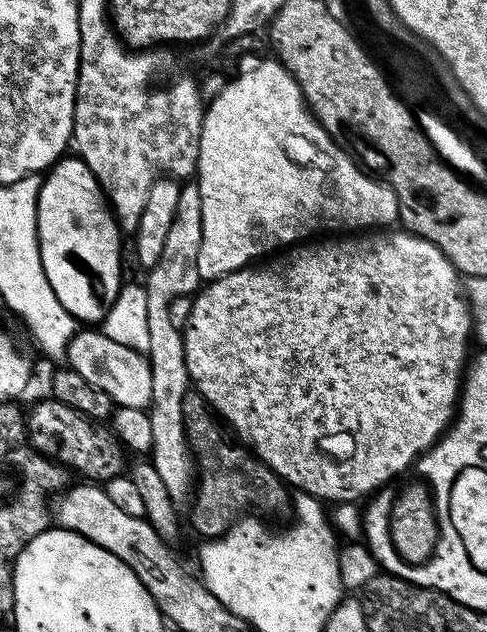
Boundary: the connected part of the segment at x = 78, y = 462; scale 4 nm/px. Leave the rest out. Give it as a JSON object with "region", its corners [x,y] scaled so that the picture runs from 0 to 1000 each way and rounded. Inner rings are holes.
{"region":[[[117,634],[101,636],[78,638],[57,650],[57,693],[84,720],[115,722],[117,731],[138,741],[154,739],[164,750],[179,752],[185,756],[179,759],[185,761],[216,761],[253,750],[261,737],[259,726],[251,722],[255,703],[224,674],[207,676],[207,668],[146,644]]]}

